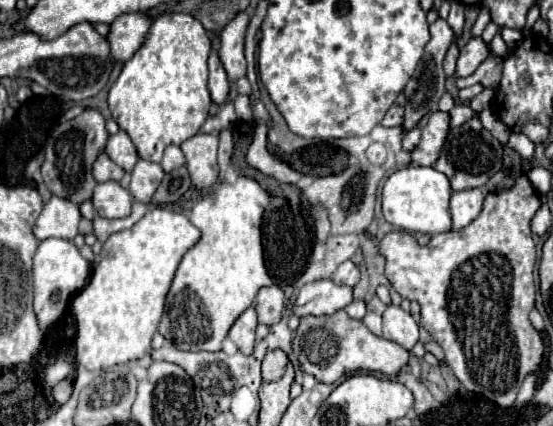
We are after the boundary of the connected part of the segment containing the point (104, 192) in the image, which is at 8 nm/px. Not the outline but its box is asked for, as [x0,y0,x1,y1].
[93,182,133,218]

